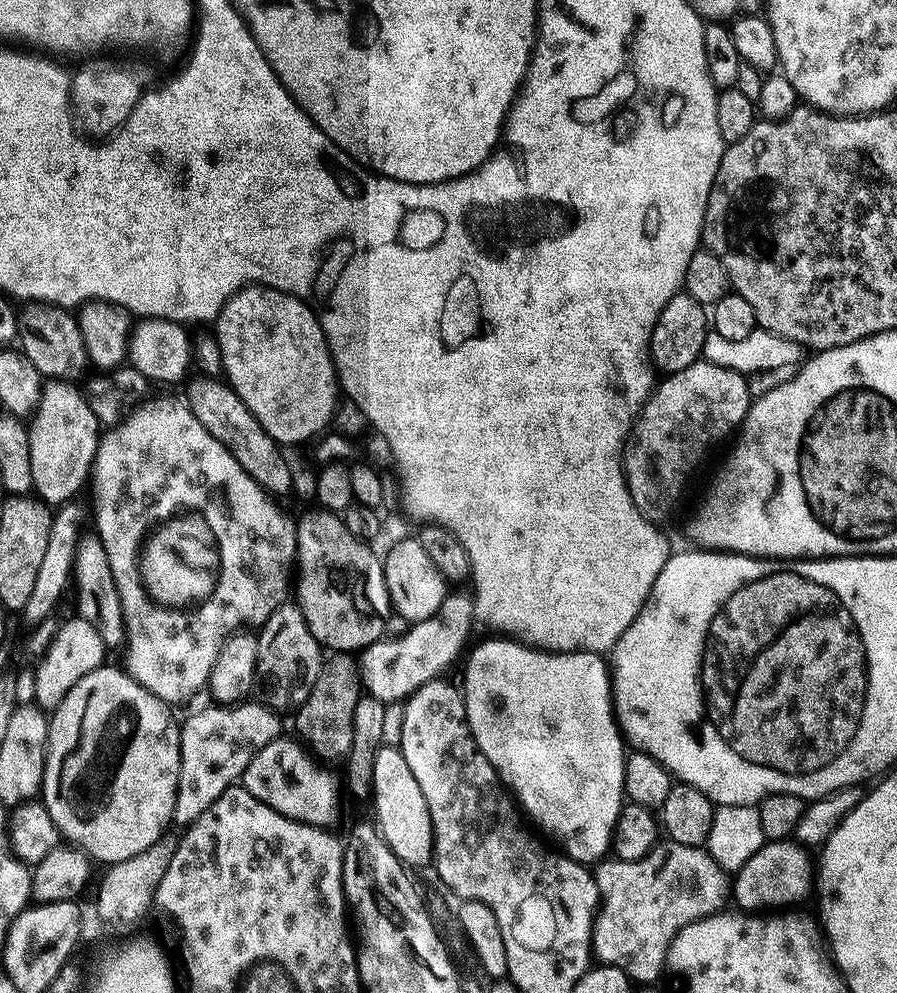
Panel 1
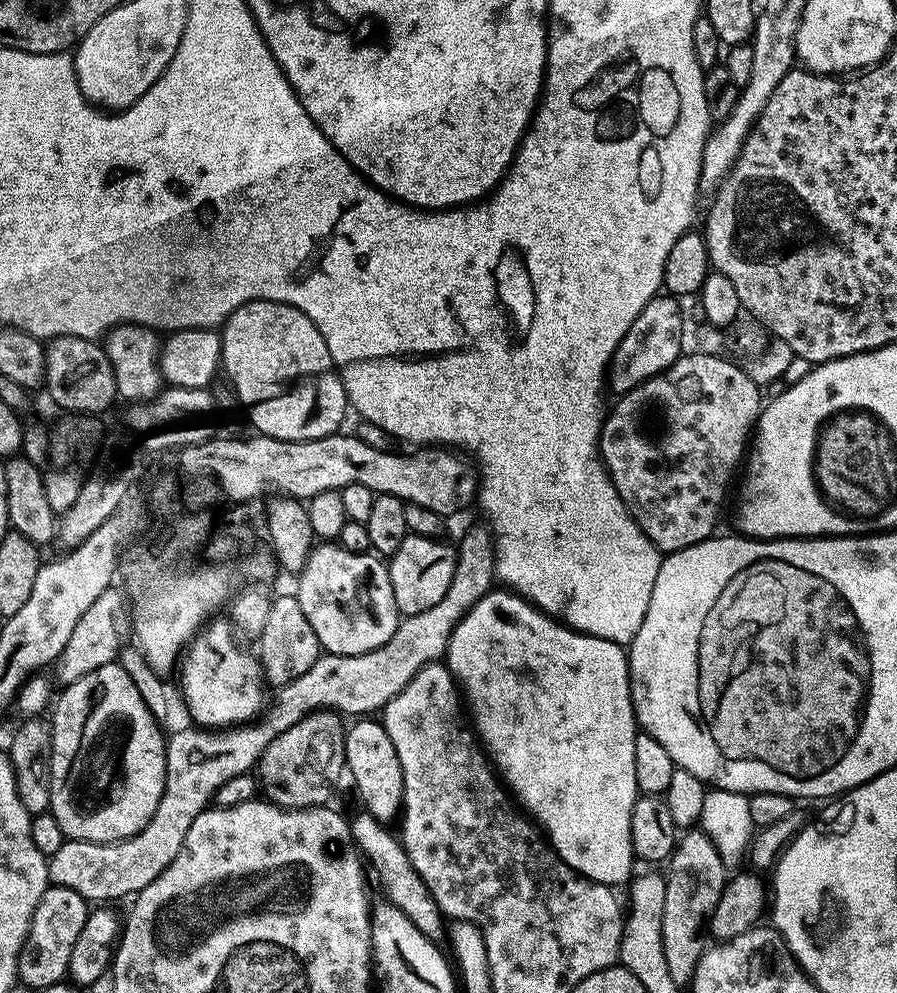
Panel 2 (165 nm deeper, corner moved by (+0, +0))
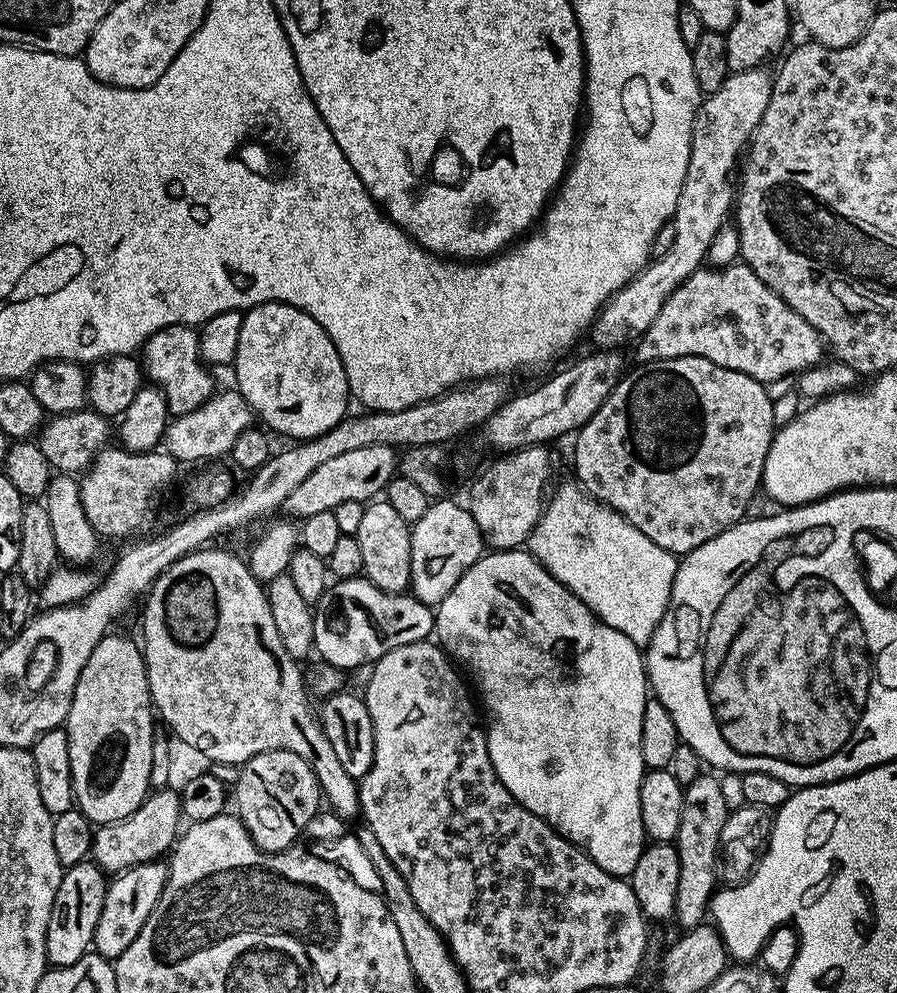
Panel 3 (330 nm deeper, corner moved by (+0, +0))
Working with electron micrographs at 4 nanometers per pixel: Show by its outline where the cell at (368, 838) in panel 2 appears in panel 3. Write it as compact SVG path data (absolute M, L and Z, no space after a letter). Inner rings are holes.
M205 546L199 548L197 552L186 554L178 558L162 575L152 583L151 588L146 593L144 604L144 640L142 639L142 651L144 653L144 665L148 671L148 685L155 711L172 727L171 735L181 740L184 744L189 744L196 752L201 752L208 760L217 760L220 764L233 764L239 766L244 764L254 754L268 752L272 748L290 750L302 758L314 770L314 774L320 783L320 790L327 807L335 812L341 820L351 822L360 816L360 790L357 777L346 774L346 769L338 759L338 754L334 754L334 746L330 746L330 738L326 738L326 730L320 724L320 717L317 709L312 708L313 701L310 699L309 689L306 687L306 676L300 673L301 665L293 656L286 654L286 646L282 646L282 638L278 638L278 629L274 626L274 617L270 615L270 602L265 585L254 578L254 574L249 570L247 563L240 560L232 552L227 552L224 548L217 546Z

